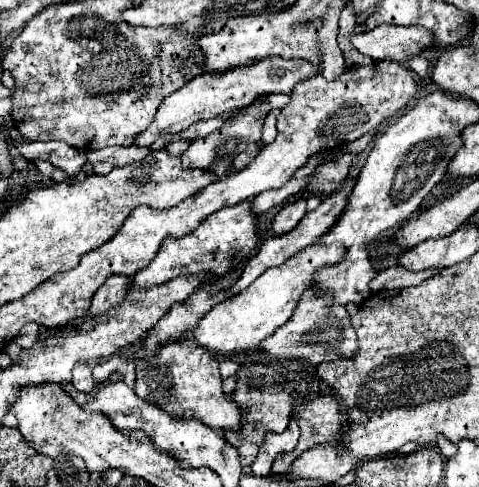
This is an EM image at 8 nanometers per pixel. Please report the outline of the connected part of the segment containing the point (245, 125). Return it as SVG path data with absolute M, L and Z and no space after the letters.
M256 101L254 105L242 109L238 115L230 117L220 129L216 129L214 133L202 137L202 139L194 139L190 143L190 147L182 153L182 163L184 167L188 169L206 169L206 171L212 171L214 175L218 177L224 177L226 175L226 169L230 167L232 159L242 151L246 149L250 143L258 143L262 139L262 123L264 123L264 117L270 113L270 107L264 103L264 101Z

